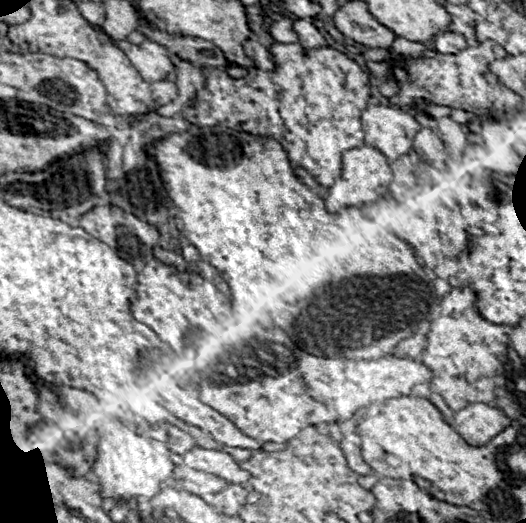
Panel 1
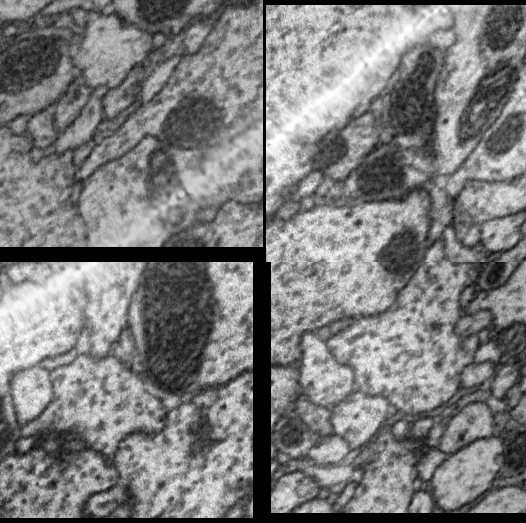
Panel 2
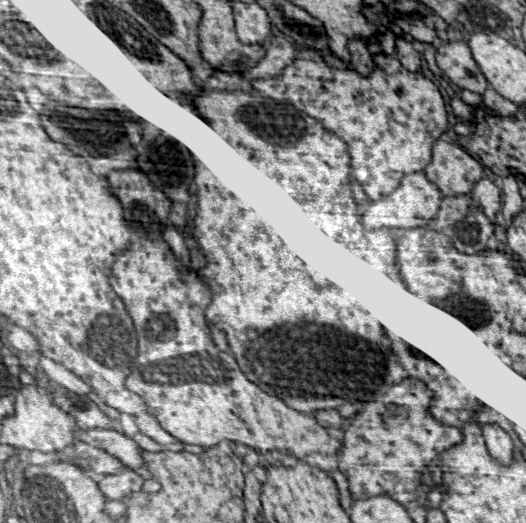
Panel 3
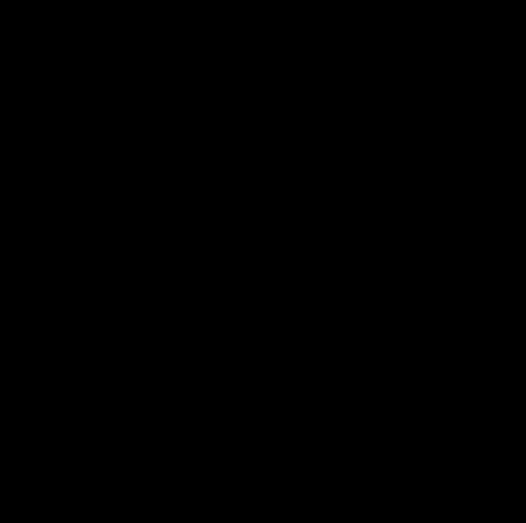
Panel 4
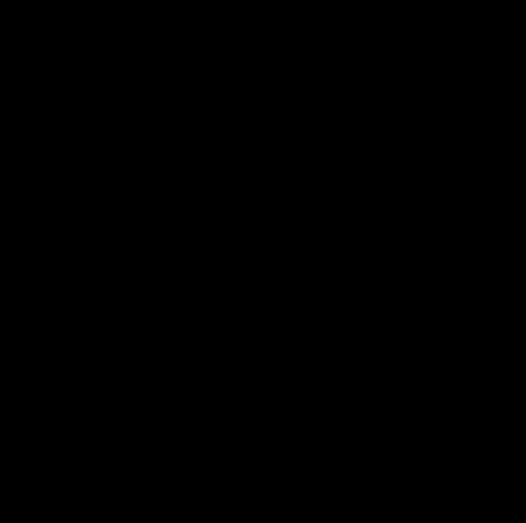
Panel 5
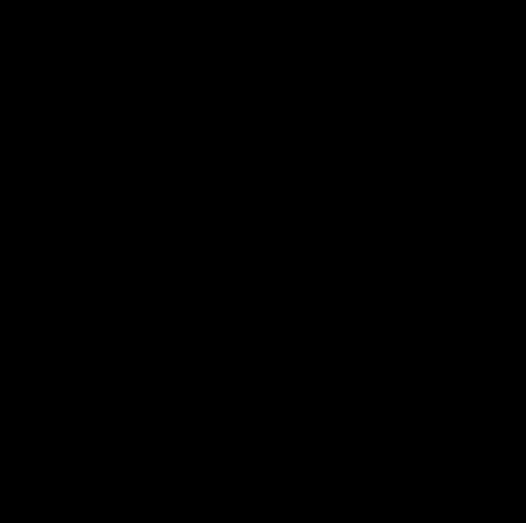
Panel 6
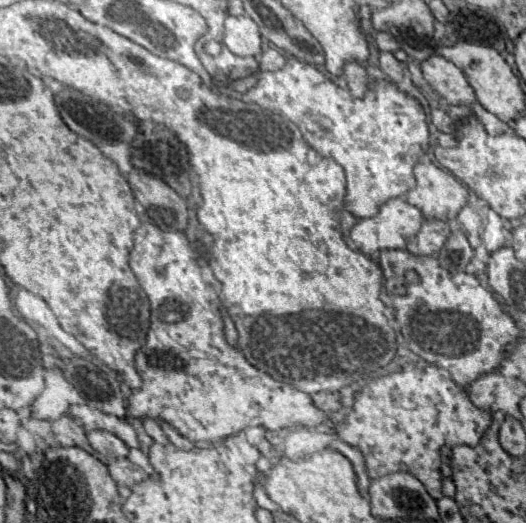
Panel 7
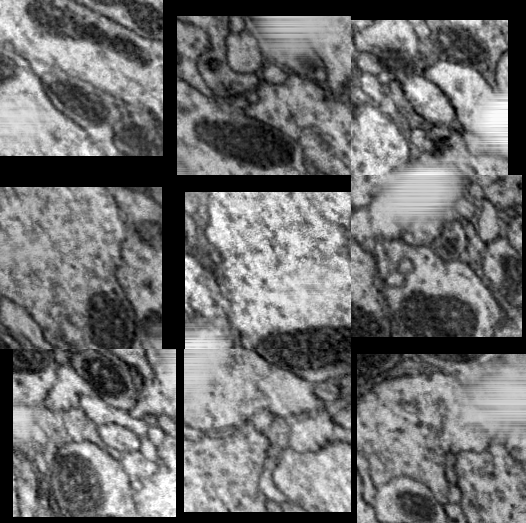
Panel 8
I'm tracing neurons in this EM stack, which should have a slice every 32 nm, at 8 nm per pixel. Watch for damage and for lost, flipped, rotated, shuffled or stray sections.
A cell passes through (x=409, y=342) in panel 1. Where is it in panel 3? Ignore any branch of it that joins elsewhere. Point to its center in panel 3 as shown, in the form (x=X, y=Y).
(x=331, y=419)

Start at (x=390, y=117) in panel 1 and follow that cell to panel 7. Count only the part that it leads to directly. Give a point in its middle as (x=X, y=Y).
(x=439, y=196)

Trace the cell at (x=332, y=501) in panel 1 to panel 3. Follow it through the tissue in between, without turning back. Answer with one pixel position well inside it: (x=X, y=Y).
(x=206, y=494)

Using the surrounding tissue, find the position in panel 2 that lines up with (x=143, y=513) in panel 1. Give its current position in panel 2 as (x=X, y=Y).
(x=59, y=44)

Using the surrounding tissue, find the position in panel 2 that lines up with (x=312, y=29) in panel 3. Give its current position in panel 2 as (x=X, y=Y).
(x=498, y=276)

